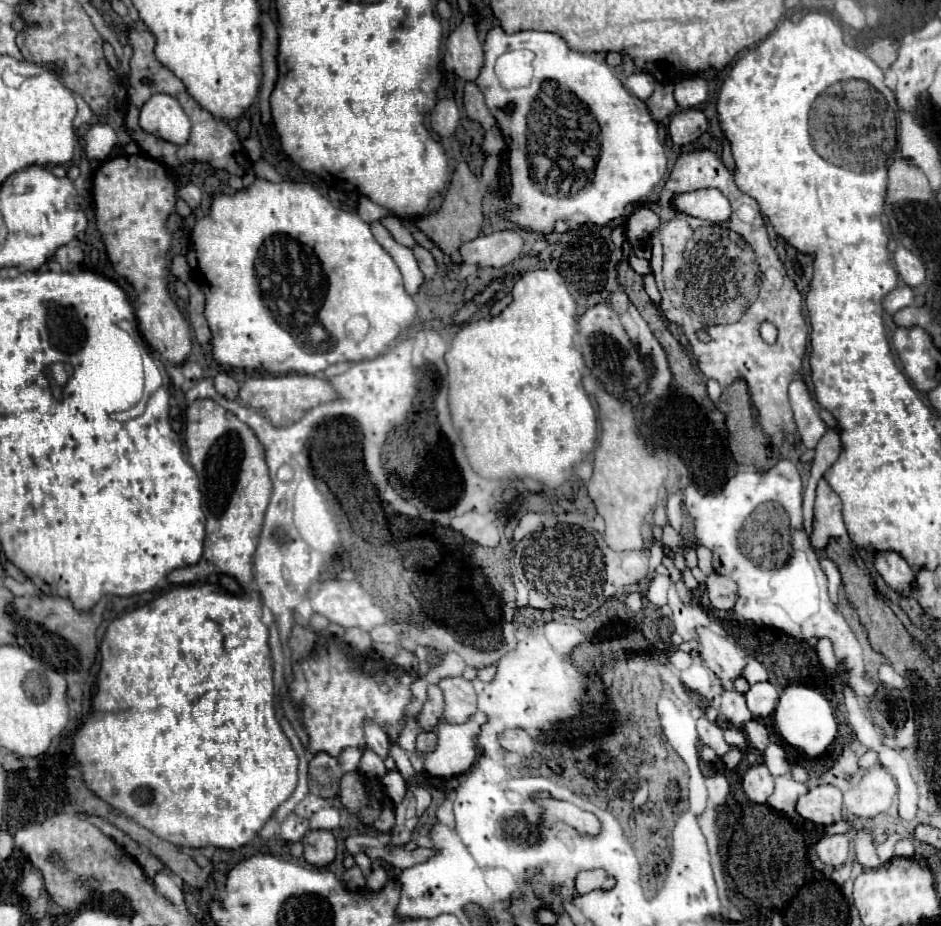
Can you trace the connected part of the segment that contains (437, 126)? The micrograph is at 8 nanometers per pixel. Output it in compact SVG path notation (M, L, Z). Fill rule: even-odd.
M443 98L431 112L431 128L439 136L451 136L459 124L459 108L455 100Z

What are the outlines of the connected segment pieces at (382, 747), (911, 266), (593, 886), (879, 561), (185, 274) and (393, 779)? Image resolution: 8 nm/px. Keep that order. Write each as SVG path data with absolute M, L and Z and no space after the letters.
M365 722L365 740L367 740L367 748L377 752L381 758L387 758L389 738L381 726L375 726L375 722Z
M897 246L893 260L895 260L895 268L897 268L901 280L907 286L919 286L919 284L925 282L923 262L913 252L909 252L905 246Z
M591 870L591 872L581 872L577 876L577 892L579 894L587 894L591 890L597 890L597 888L611 888L615 882L613 878L609 878L603 870Z
M895 552L875 554L875 568L897 594L905 594L915 588L915 572L899 554Z
M175 256L173 262L171 262L171 274L183 282L189 280L189 266L187 266L187 260L185 256Z
M399 770L387 772L381 782L383 782L383 788L385 788L387 796L391 798L391 802L393 802L393 804L399 804L399 802L403 800L405 792L407 792L407 782L405 782L405 778L399 774Z

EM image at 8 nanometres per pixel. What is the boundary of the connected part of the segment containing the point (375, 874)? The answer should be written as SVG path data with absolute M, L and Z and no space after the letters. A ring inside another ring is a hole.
M375 868L367 876L367 890L381 890L387 884L387 872L383 868Z

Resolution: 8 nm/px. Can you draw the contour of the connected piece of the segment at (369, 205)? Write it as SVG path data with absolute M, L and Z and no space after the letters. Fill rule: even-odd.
M361 196L361 200L359 200L359 208L357 208L357 214L361 216L361 220L365 220L367 224L371 224L371 222L381 220L381 218L383 218L383 216L387 216L389 212L387 212L385 208L381 208L379 204L371 202L369 198Z

